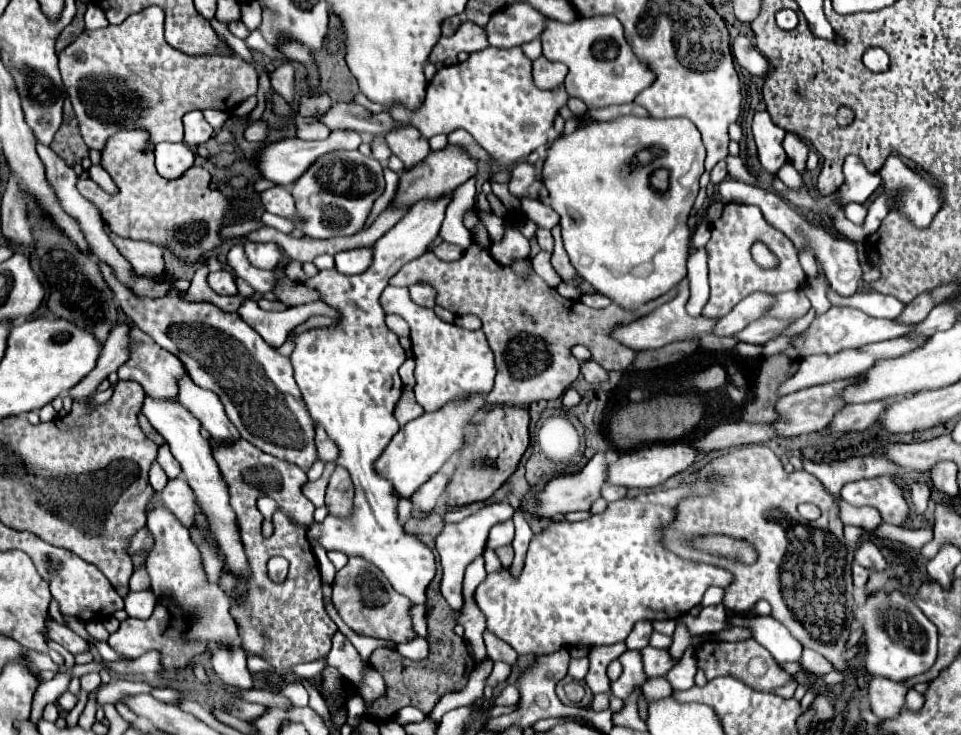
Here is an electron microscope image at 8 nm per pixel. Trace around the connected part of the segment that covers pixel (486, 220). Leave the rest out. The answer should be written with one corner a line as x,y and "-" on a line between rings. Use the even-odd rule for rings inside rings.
478,209
476,213
478,213
480,221
484,223
484,227
486,227
490,239
492,239
494,243
500,241
502,235
504,235
504,221
502,221
500,217
496,217
494,213
490,213
490,211
480,211
480,209

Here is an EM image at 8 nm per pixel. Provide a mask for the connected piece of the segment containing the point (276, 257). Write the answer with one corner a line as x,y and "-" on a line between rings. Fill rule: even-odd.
246,243
244,253
248,261
258,269
276,269
282,261
282,251
276,243

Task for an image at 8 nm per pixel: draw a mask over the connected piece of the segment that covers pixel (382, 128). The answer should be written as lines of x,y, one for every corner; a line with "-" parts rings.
334,103
324,115
318,115
316,119
324,123
330,131
352,129
368,135
386,135
402,125
394,121
386,111
374,115
356,103

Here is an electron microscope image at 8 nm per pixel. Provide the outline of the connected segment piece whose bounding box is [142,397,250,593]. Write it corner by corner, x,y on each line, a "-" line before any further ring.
146,397
142,413
148,417
148,421
152,423
152,427
166,439
166,443
170,445
172,455
182,465
184,477
186,477
188,485
192,487
192,491
196,493
198,505
200,505
200,509
202,509
202,513
204,513
204,517
208,521
208,531
218,541
222,553
226,555
230,573
240,581
236,585
236,593
248,593
250,565
248,565
246,551
244,551
244,545
242,545
242,537
240,537
240,527
238,527
236,513
230,507
228,483
224,481
224,477
222,477
222,473
218,469
218,463
212,457
212,445
210,445
210,441
200,435
200,429
202,429
200,421
188,409
184,409
180,403
174,403
174,401
152,401
150,397

